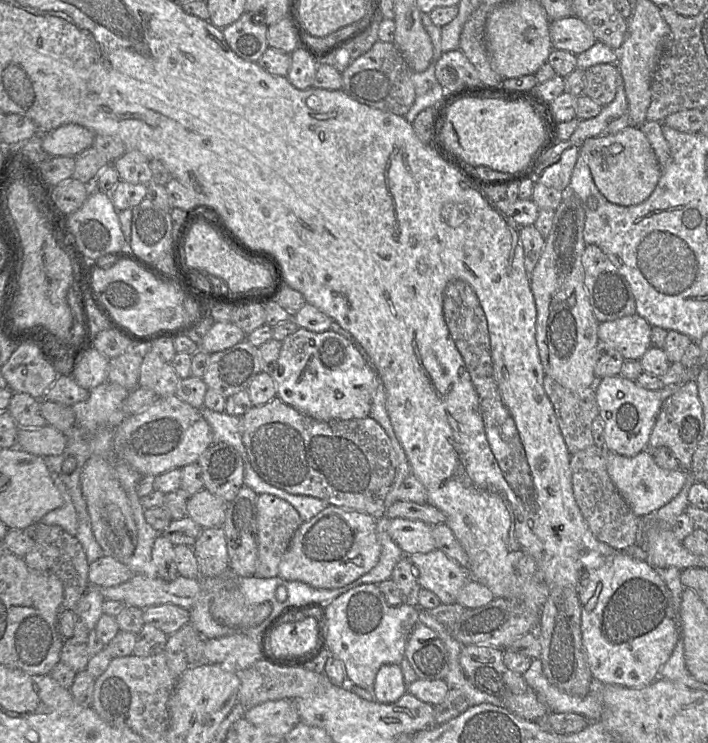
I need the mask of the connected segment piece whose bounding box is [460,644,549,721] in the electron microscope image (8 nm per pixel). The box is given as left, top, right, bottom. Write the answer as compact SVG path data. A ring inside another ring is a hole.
M464 645L460 665L467 679L481 691L499 699L502 707L526 720L537 721L549 710L526 683L522 674L510 670L503 662L503 649L491 645Z

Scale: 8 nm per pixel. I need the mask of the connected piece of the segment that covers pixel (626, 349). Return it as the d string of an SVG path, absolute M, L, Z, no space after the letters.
M635 313L601 322L598 338L617 349L625 360L640 360L651 347L651 330L652 326Z

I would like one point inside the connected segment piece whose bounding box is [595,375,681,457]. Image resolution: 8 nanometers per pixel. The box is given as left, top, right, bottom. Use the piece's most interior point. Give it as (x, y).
(629, 412)

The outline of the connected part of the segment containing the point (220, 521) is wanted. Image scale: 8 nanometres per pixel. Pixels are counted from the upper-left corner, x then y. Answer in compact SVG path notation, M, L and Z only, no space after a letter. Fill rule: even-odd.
M202 489L187 501L187 515L203 529L222 527L226 518L227 503Z

